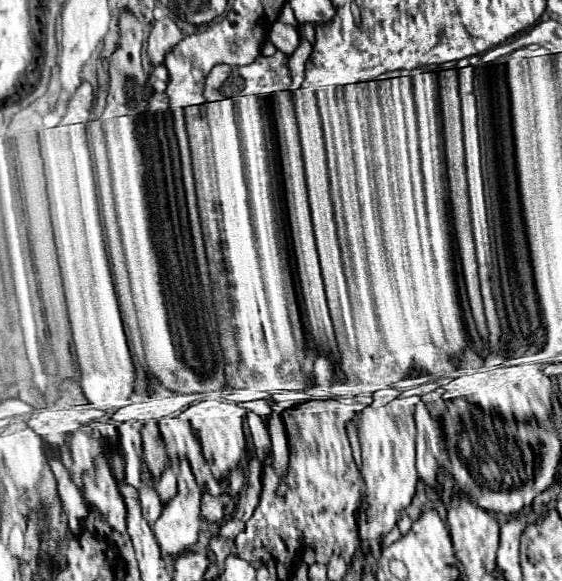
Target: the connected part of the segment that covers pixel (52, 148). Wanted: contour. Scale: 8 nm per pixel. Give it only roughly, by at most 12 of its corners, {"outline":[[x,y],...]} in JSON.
{"outline":[[84,125],[40,131],[82,391],[134,391]]}

